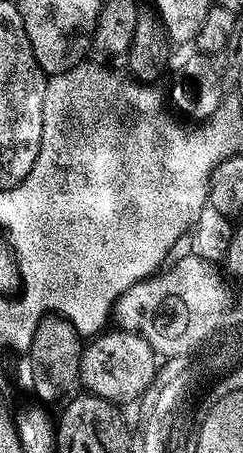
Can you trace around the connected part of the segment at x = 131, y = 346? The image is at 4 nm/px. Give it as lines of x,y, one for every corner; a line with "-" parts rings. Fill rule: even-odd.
121,331
103,332
95,336
82,350
78,379
87,394
105,401
113,401
119,407
125,407
129,401
137,402
143,397
152,383
156,372
156,354
151,345
139,333

